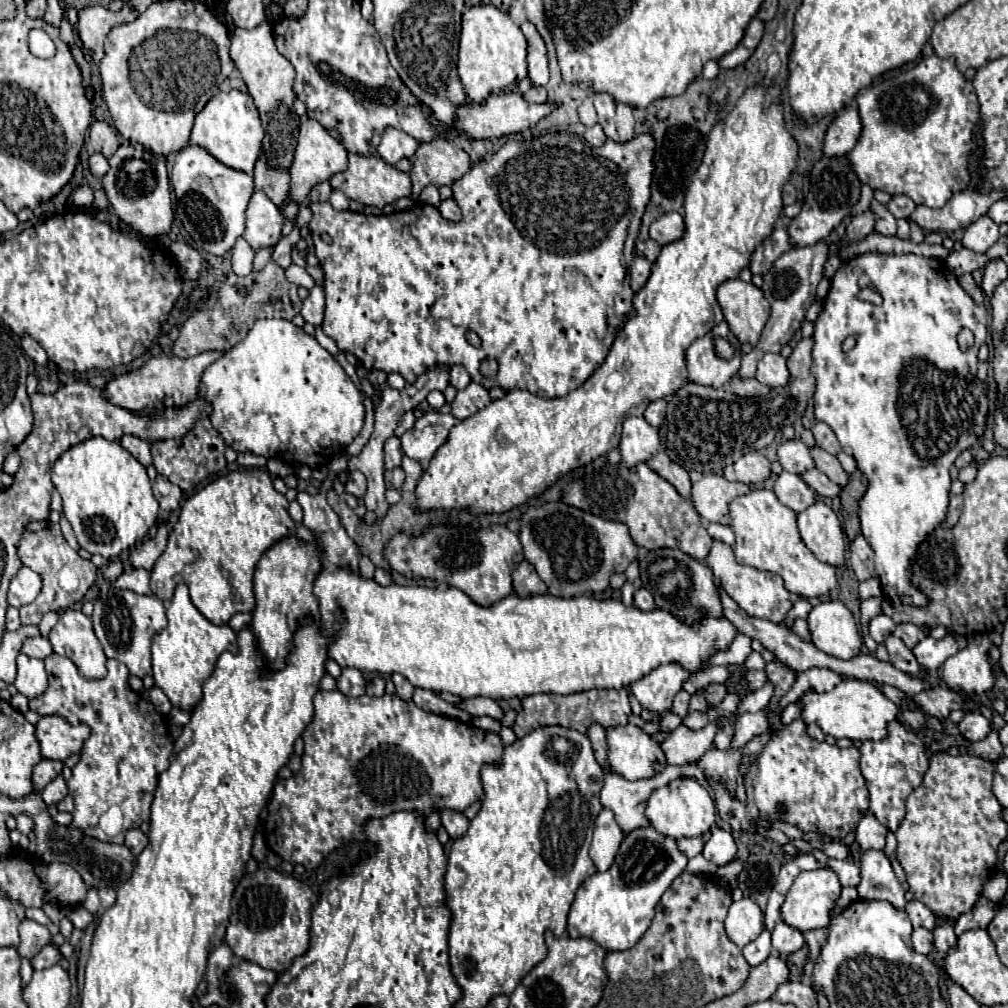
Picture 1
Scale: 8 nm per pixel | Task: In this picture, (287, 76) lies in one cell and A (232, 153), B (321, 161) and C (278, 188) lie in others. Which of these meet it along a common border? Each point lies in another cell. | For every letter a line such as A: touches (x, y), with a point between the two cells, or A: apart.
A: touches (259, 118)
B: touches (295, 145)
C: touches (273, 166)

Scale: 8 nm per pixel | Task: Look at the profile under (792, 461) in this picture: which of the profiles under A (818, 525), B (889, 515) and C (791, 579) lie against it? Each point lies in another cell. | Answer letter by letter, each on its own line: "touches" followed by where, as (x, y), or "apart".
A: apart
B: apart
C: apart

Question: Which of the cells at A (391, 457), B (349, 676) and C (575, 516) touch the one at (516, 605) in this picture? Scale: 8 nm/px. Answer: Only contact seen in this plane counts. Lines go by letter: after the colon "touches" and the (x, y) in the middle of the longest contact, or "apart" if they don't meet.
A: apart
B: touches (353, 668)
C: touches (568, 598)

